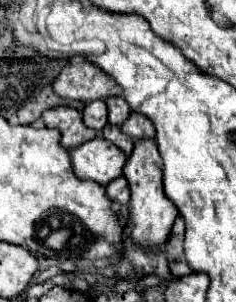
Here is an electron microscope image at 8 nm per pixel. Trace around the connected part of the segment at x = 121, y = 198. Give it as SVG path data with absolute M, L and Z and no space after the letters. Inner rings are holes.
M123 176L115 178L113 182L109 182L105 186L105 190L107 190L107 196L109 196L111 202L121 204L121 206L125 206L129 202L129 186L127 186L127 180Z

